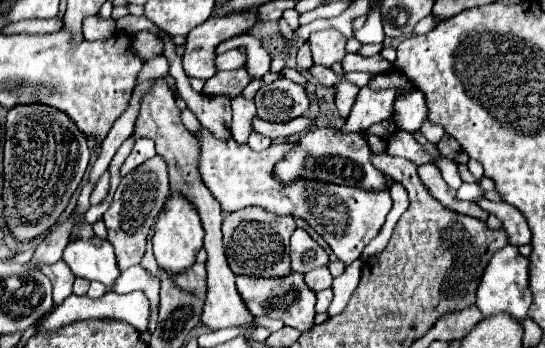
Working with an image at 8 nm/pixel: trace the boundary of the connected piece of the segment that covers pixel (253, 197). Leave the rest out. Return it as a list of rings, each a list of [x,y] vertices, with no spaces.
[[[201,128],[201,176],[205,186],[217,198],[225,212],[235,212],[245,206],[259,206],[275,214],[291,214],[293,218],[303,218],[309,226],[319,232],[335,256],[343,264],[355,262],[363,248],[379,234],[385,218],[393,206],[389,190],[387,192],[365,192],[361,188],[337,186],[317,180],[297,180],[289,186],[281,186],[273,178],[273,166],[283,158],[291,144],[269,146],[263,152],[253,152],[249,146],[237,146],[235,140],[221,142]]]

